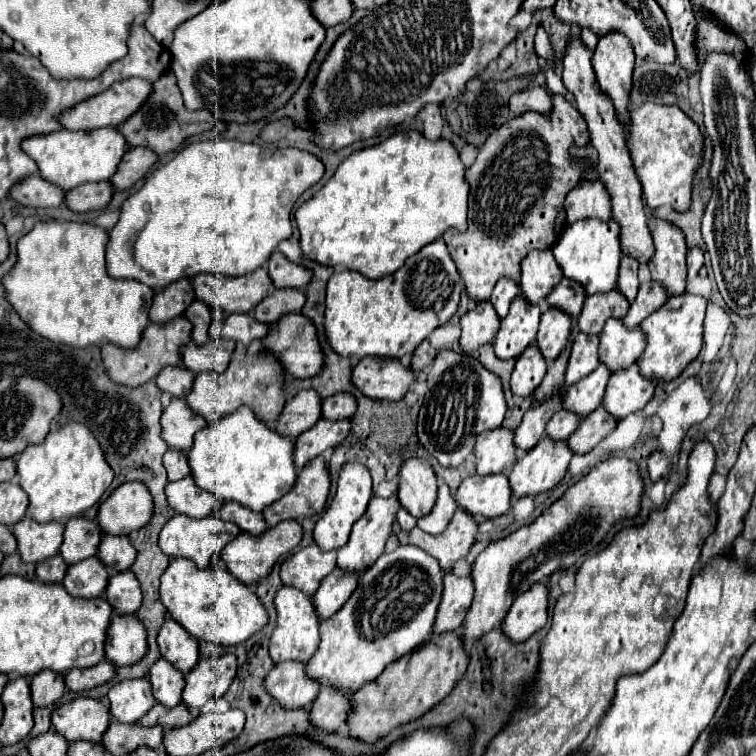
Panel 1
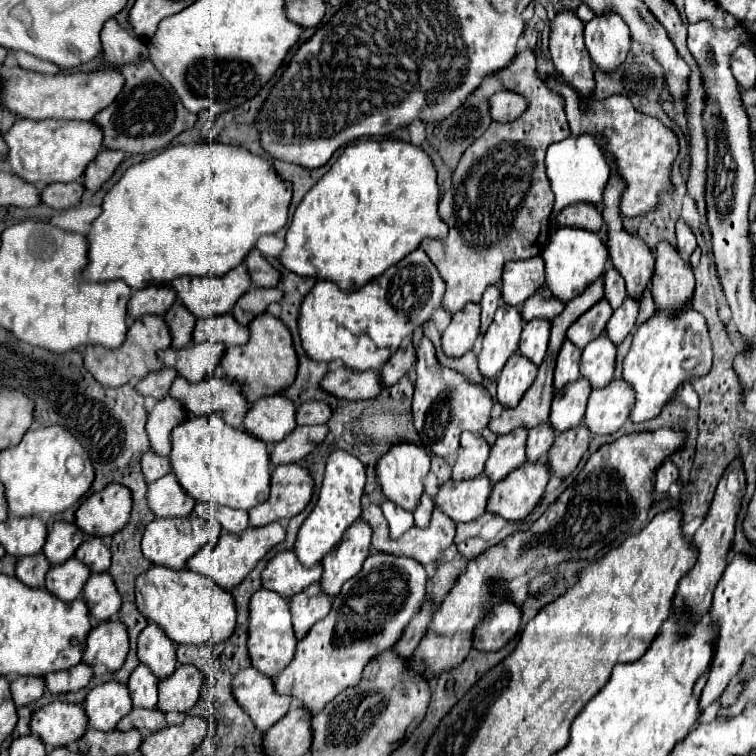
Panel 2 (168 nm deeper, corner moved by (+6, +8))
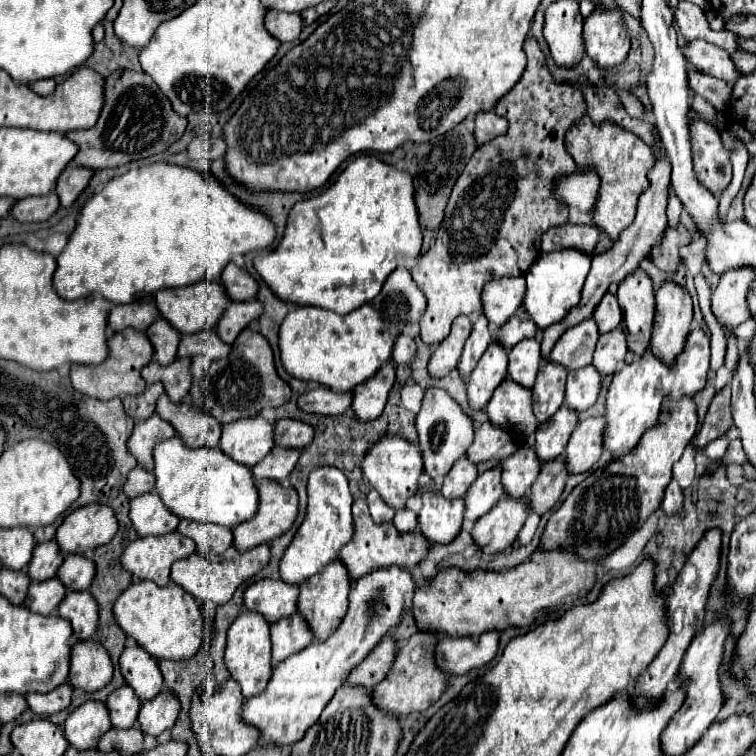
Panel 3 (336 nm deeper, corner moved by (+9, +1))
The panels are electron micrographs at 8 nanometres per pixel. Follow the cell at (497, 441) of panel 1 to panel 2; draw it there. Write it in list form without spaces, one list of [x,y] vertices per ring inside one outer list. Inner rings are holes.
[[[472,431],[462,433],[460,449],[458,449],[458,459],[452,471],[454,481],[464,481],[464,479],[474,479],[484,473],[484,465],[488,459],[490,445],[482,435],[476,435]]]

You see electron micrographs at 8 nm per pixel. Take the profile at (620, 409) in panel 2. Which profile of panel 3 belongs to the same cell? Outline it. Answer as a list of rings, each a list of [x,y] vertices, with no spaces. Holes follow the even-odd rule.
[[[603,416],[589,418],[573,430],[569,444],[565,448],[565,454],[563,454],[569,474],[587,472],[599,460],[603,452],[603,444],[601,444],[603,422],[605,422]]]

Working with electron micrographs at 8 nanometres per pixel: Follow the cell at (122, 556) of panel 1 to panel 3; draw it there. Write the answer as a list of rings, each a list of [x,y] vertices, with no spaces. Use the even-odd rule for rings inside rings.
[[[67,554],[57,570],[57,578],[67,590],[87,590],[93,574],[93,560],[79,554]]]

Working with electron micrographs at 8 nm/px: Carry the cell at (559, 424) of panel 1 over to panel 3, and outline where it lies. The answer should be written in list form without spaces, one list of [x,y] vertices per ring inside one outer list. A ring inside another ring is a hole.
[[[521,446],[501,464],[503,492],[509,498],[523,498],[535,482],[539,470],[541,466],[537,466],[537,458],[533,458],[533,448]]]

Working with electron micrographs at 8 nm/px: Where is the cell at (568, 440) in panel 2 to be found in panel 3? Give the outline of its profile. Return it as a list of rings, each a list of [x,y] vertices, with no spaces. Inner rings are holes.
[[[557,460],[557,462],[549,462],[549,466],[541,466],[541,472],[537,476],[537,480],[533,482],[527,502],[531,512],[543,516],[545,512],[549,512],[555,502],[559,500],[563,486],[567,482],[567,470],[565,470],[565,462]]]

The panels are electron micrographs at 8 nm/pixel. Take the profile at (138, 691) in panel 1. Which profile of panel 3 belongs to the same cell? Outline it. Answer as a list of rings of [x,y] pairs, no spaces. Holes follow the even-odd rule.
[[[89,700],[67,716],[63,734],[71,748],[93,750],[97,746],[97,738],[107,730],[111,730],[111,726],[109,714],[105,714],[105,704]]]

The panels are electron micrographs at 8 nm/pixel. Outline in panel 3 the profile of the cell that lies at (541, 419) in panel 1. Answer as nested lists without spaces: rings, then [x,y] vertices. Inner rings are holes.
[[[501,468],[483,472],[473,486],[463,496],[465,502],[465,514],[463,520],[477,522],[481,516],[485,516],[499,500],[503,498],[501,492]]]

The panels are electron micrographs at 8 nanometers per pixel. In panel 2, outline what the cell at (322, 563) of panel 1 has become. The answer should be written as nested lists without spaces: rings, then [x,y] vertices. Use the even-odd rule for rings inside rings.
[[[280,551],[268,561],[266,569],[262,571],[262,587],[278,591],[280,595],[290,599],[298,591],[316,583],[322,571],[322,563],[306,567],[300,563],[294,551]]]

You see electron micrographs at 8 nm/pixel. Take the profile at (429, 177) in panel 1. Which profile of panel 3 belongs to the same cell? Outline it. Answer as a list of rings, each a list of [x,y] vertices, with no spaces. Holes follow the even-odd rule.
[[[359,156],[349,162],[337,182],[313,200],[297,202],[287,218],[285,234],[273,254],[257,256],[253,266],[269,290],[283,302],[295,306],[317,306],[337,314],[349,314],[371,302],[401,258],[417,258],[423,242],[417,208],[413,202],[413,178],[377,160]]]

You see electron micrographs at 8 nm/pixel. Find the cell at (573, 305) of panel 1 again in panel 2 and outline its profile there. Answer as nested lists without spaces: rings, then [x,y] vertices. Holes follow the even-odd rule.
[[[540,289],[522,305],[522,315],[524,315],[524,321],[536,319],[536,317],[538,319],[554,319],[556,315],[560,315],[564,311],[564,307],[566,307],[564,301],[546,293],[546,289]]]

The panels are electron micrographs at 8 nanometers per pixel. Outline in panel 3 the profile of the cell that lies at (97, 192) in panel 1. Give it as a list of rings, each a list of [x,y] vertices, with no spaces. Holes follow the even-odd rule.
[[[49,192],[45,196],[31,196],[17,200],[11,208],[11,218],[17,222],[43,222],[59,208],[57,194]]]

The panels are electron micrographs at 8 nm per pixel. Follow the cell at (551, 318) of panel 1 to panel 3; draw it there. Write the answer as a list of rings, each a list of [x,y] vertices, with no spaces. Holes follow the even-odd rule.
[[[539,338],[521,340],[517,346],[509,350],[507,378],[511,378],[523,388],[531,388],[539,370],[539,360],[541,360]]]

